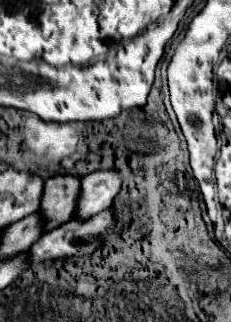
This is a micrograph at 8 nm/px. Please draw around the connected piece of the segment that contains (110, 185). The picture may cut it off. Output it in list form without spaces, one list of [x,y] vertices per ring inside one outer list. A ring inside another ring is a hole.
[[[99,170],[81,180],[81,190],[75,208],[75,220],[89,220],[103,208],[111,206],[111,198],[119,192],[119,174],[115,170]]]

